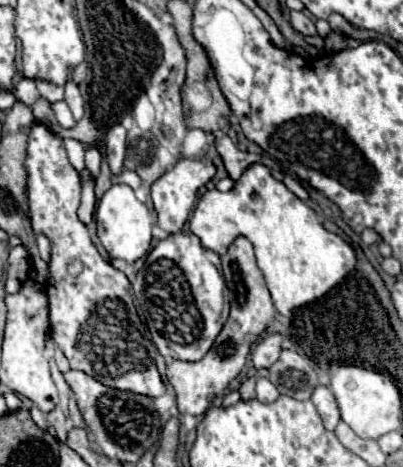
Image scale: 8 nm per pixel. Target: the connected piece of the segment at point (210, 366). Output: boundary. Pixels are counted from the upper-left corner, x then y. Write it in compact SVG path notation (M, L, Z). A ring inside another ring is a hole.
M238 236L230 244L228 252L220 256L220 260L222 260L222 272L224 272L224 278L226 278L226 284L230 290L230 318L228 318L226 326L222 328L220 336L216 338L214 346L202 360L198 360L198 362L174 360L166 368L166 378L174 386L180 414L202 416L208 410L208 404L218 394L222 394L226 390L226 386L240 374L252 344L268 328L268 324L274 320L274 314L276 314L270 292L262 278L262 272L256 266L254 248L248 238ZM232 322L238 322L240 328L234 330Z

